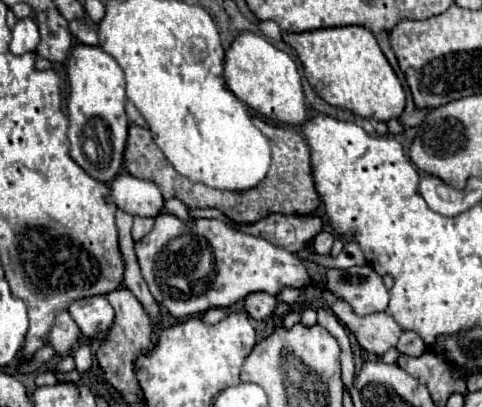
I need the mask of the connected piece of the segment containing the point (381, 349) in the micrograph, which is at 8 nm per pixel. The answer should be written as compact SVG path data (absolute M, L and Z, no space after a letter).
M323 291L323 299L327 301L329 309L343 321L343 325L357 337L359 345L373 353L383 355L387 349L395 347L401 335L397 321L387 313L371 313L371 315L357 315L343 299L333 295L331 291Z

